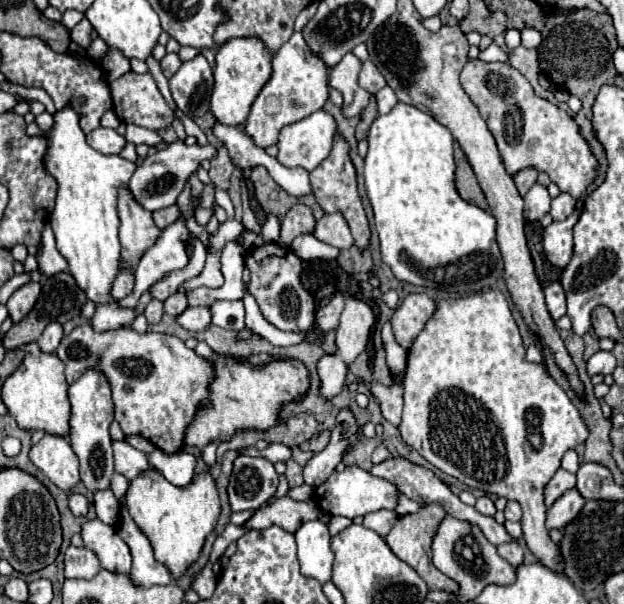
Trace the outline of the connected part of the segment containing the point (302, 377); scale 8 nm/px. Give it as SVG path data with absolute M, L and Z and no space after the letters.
M219 356L211 384L211 406L201 408L189 424L185 444L205 448L209 442L229 442L241 430L265 432L279 422L279 412L287 402L307 396L309 386L309 370L299 360L275 360L265 368L253 368L251 364L237 364L227 356Z

